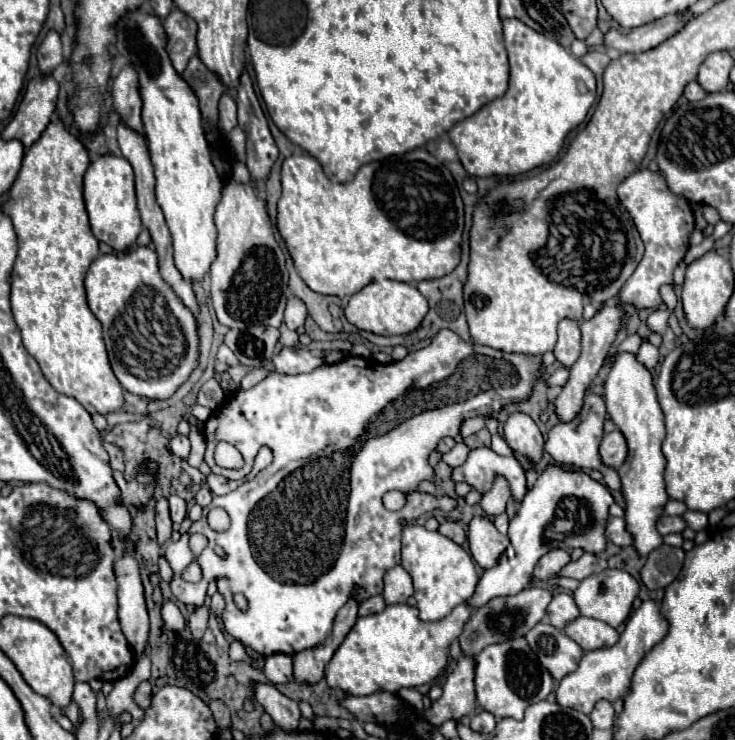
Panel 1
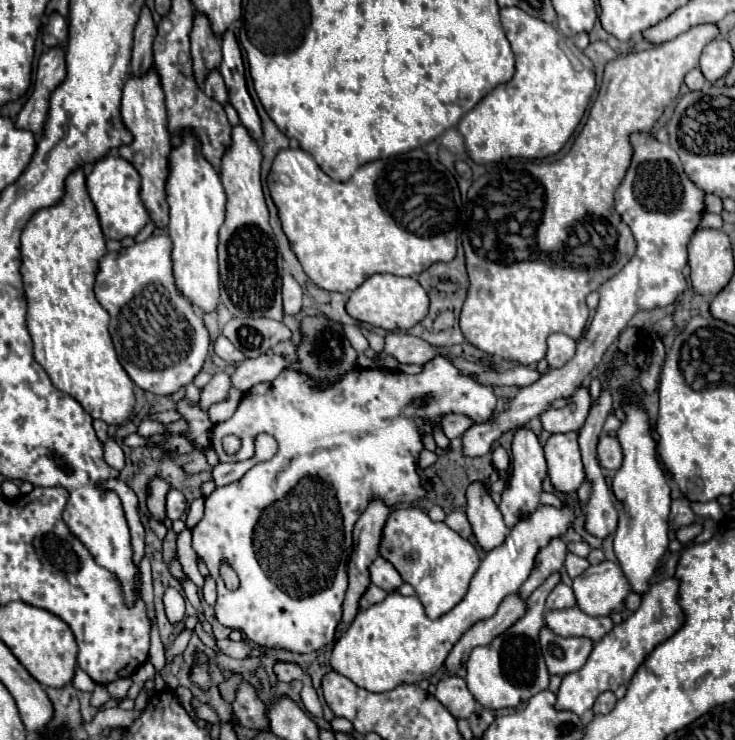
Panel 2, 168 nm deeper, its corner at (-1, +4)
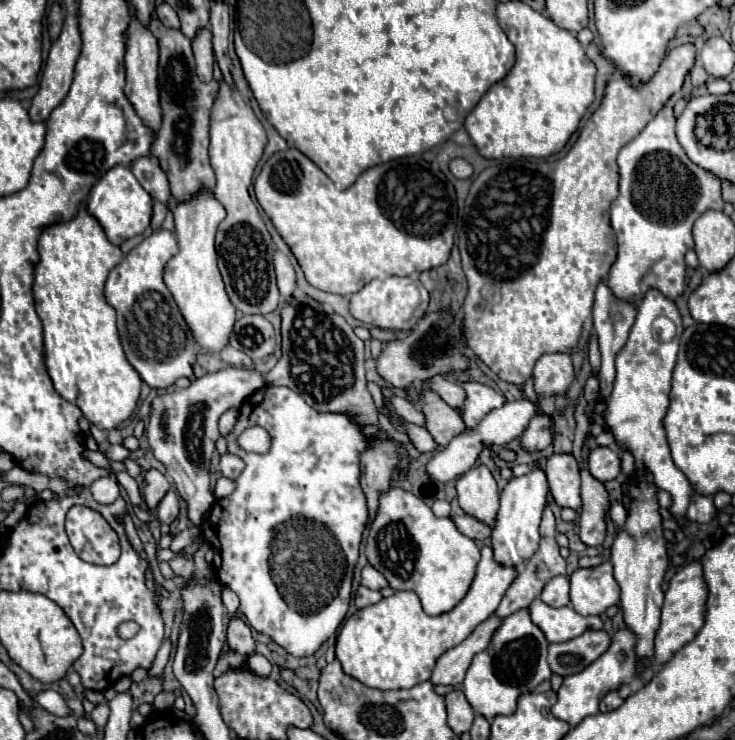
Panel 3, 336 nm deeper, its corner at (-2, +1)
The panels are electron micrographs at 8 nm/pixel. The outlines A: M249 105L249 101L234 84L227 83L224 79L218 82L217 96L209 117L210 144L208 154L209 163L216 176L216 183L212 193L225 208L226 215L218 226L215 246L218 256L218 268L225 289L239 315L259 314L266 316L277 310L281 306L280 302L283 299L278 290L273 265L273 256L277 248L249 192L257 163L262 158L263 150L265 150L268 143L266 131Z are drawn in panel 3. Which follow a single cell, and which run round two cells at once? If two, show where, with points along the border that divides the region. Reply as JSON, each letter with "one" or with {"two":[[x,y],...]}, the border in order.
{"A":"one"}

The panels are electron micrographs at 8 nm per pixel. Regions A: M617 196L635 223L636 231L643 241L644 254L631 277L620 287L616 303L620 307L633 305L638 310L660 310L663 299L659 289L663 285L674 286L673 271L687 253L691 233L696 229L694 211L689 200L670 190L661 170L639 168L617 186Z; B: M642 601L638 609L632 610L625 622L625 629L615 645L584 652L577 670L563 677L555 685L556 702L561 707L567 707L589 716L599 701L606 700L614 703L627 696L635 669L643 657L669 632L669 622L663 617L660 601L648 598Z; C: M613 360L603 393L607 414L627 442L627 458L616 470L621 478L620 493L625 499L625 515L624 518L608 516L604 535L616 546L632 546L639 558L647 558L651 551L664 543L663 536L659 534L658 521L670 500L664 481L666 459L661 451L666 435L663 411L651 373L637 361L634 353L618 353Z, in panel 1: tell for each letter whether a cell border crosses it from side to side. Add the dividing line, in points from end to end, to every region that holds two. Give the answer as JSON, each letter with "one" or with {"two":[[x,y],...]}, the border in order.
{"A":"one","B":"one","C":{"two":[[624,518],[623,522],[631,537],[632,545]]}}

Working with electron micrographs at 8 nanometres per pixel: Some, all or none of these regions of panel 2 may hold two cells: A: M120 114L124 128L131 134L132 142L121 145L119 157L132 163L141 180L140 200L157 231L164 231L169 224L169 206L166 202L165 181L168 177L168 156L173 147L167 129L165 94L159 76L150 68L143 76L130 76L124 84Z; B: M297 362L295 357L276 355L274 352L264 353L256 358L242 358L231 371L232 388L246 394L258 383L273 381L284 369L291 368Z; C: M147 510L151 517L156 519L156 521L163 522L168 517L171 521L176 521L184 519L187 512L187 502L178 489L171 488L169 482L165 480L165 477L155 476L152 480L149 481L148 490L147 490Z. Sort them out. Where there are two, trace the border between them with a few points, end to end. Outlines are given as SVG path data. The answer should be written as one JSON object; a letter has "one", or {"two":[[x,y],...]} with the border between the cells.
{"A":"one","B":"one","C":{"two":[[170,487],[165,497],[165,513],[167,516]]}}

